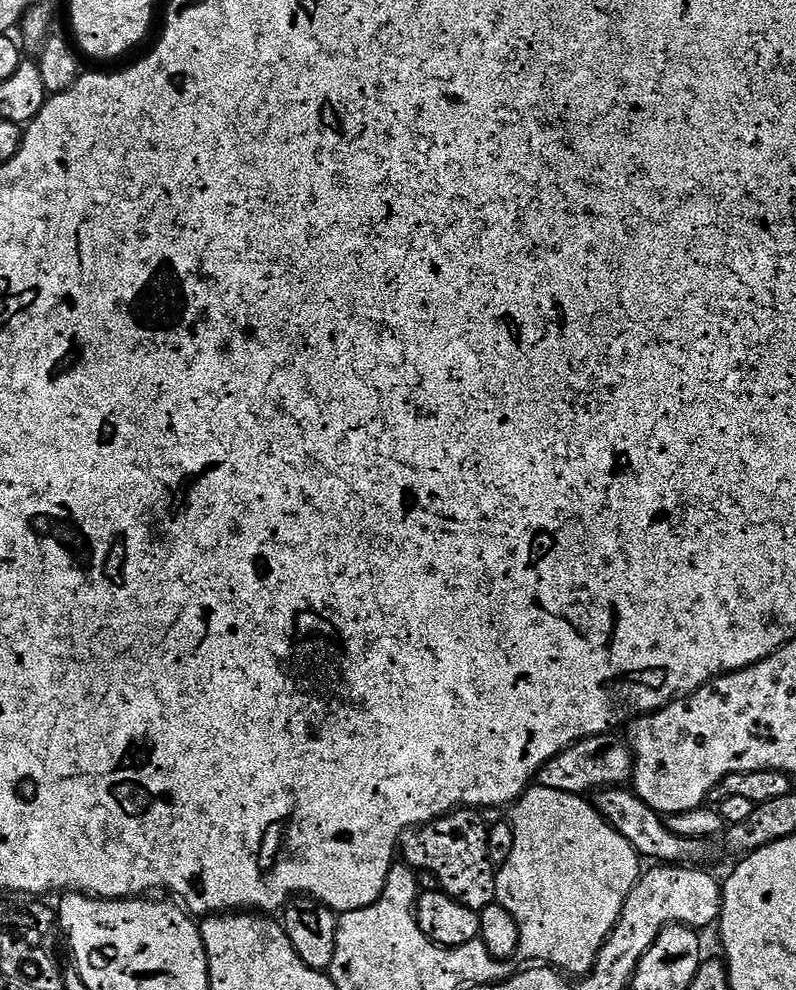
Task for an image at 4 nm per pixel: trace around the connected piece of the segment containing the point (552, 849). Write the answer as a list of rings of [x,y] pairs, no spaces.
[[[532,786],[511,805],[510,812],[514,850],[495,873],[496,900],[520,926],[520,952],[528,962],[539,962],[564,974],[587,974],[620,922],[626,898],[642,875],[642,857],[583,795]]]

